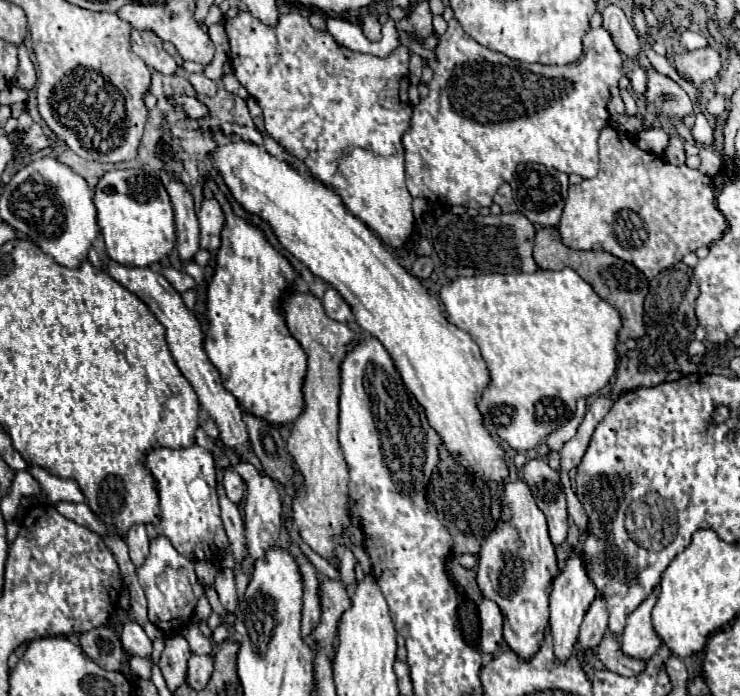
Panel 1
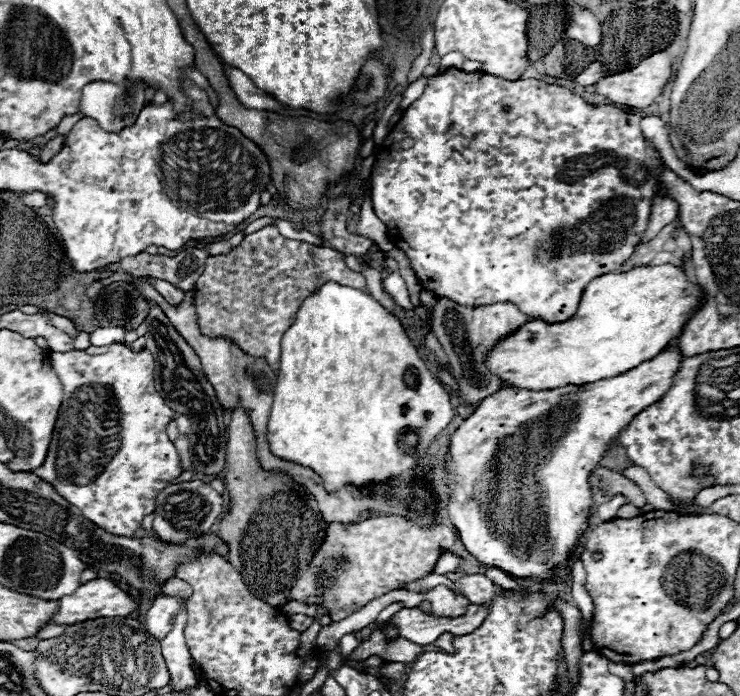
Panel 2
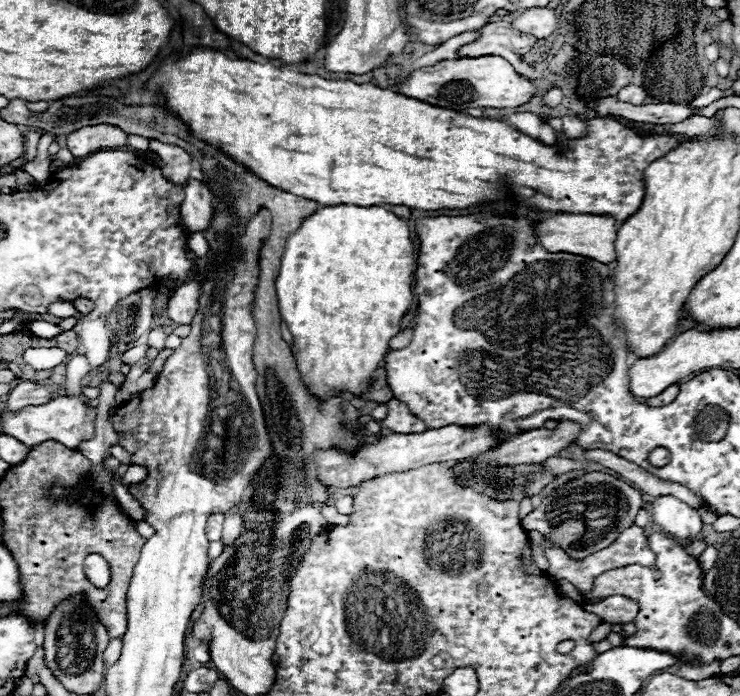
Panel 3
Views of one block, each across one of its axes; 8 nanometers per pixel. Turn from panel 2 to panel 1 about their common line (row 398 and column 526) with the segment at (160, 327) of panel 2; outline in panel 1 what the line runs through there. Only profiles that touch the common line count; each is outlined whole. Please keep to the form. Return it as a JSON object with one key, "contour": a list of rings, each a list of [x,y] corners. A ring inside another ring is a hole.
{"contour":[[[522,164],[518,166],[512,184],[512,192],[516,198],[516,206],[518,212],[524,214],[532,224],[540,224],[540,226],[558,226],[560,224],[560,214],[568,196],[568,176],[546,168],[542,164]]]}

